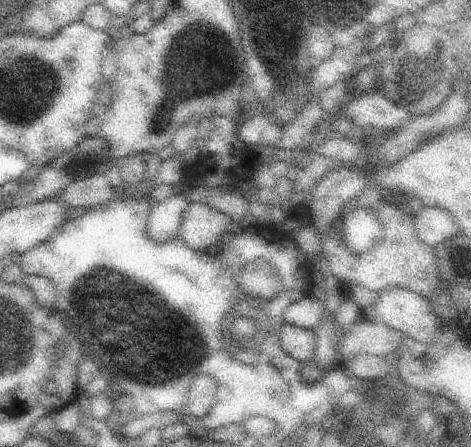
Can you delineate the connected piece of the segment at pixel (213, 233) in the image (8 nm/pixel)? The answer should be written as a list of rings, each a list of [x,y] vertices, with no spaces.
[[[189,203],[183,211],[183,219],[181,219],[181,239],[193,247],[195,251],[205,253],[205,247],[215,243],[219,245],[221,241],[225,241],[229,237],[229,231],[233,229],[233,219],[225,213],[219,213],[217,209],[205,207],[203,203]]]

